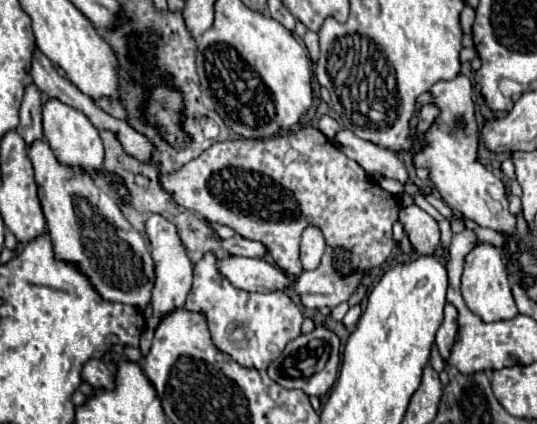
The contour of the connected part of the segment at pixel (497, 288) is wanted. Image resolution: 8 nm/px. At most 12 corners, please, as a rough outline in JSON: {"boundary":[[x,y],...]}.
{"boundary":[[489,243],[465,257],[461,293],[483,323],[519,313],[503,255]]}

